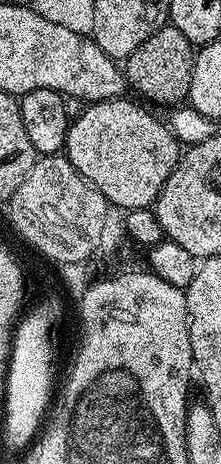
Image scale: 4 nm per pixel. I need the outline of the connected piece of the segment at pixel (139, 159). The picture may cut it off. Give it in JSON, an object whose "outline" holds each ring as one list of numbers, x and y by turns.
{"outline":[[130,97,91,103,83,106,82,110,71,118,70,128,66,130,66,160,86,178,86,182,94,190,105,197,107,204,114,206,115,203,122,207,123,212,141,207,153,208,164,181,168,181,172,169,178,164,180,154,178,138,170,131,169,126,163,120,161,123,152,112,145,111,141,102,138,103,133,103]]}

